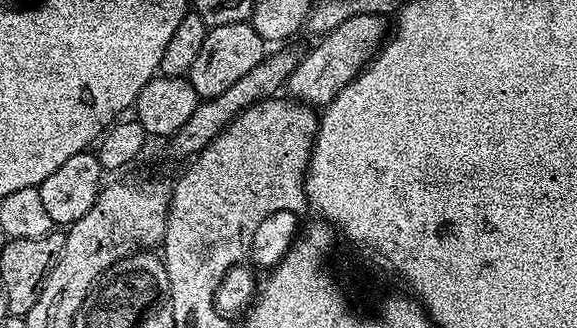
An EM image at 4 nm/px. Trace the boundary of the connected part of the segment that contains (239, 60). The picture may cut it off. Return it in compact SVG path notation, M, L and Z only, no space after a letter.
M250 20L213 26L208 28L205 43L201 43L201 51L186 78L200 99L219 97L222 93L229 92L238 81L245 80L262 61L264 64L268 53L268 46L261 35L254 30Z

